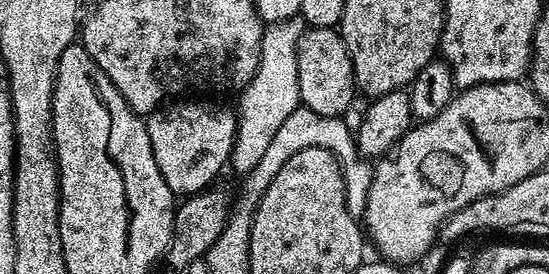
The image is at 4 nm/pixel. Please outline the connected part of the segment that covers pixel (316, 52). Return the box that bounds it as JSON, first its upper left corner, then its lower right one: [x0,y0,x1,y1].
[298,27,355,117]

